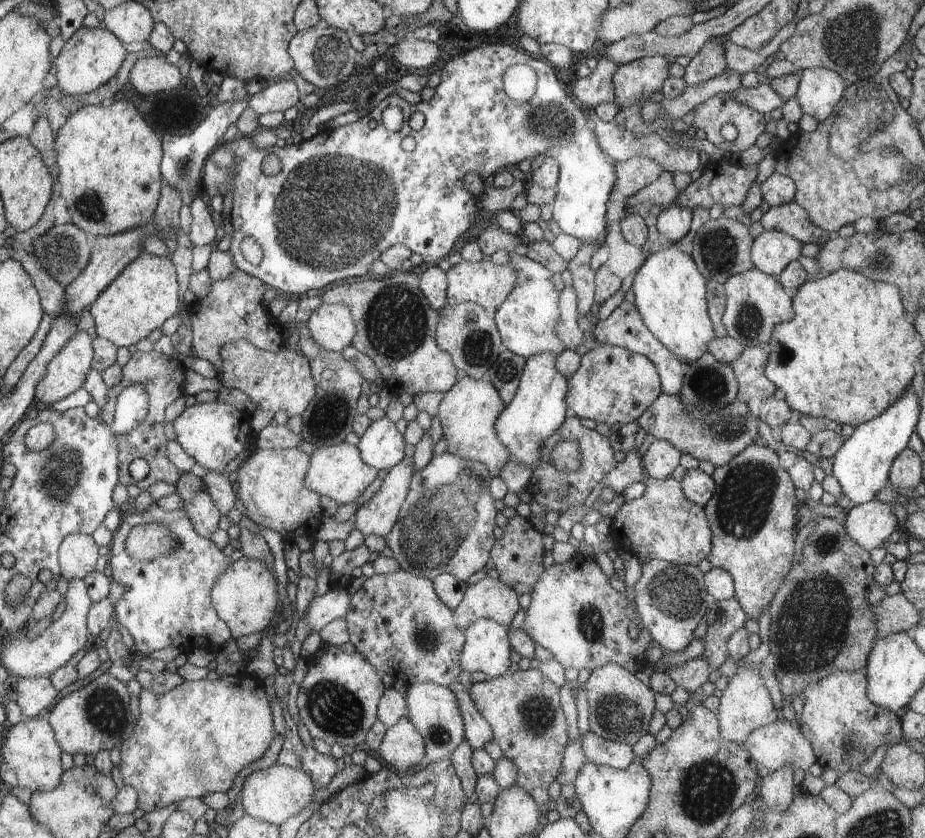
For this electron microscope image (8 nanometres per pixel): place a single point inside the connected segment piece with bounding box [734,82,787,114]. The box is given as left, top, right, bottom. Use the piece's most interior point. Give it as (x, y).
(764, 98)

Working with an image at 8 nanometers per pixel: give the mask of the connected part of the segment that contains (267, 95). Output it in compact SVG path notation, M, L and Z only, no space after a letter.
M292 78L271 82L270 86L252 95L248 100L248 106L256 112L258 116L266 112L285 111L286 108L299 104L300 92Z

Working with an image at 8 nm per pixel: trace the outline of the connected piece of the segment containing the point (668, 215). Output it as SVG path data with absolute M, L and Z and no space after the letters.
M673 203L658 215L657 229L668 240L672 240L676 244L683 236L688 234L692 222L692 213L693 211L690 208Z

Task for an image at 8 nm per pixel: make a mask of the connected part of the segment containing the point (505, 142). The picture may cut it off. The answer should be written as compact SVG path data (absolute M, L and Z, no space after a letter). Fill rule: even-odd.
M480 44L448 61L441 68L441 78L430 100L411 105L394 92L360 120L322 130L299 144L258 148L251 139L253 135L237 135L234 140L218 146L206 161L202 188L207 199L218 194L222 197L232 194L229 221L234 229L228 252L236 268L261 279L280 295L300 299L308 290L320 290L338 280L364 278L368 272L372 273L372 262L394 245L404 245L420 254L424 267L436 264L452 252L460 236L474 228L476 216L481 217L476 196L464 188L464 176L474 172L486 183L507 166L518 166L522 160L532 161L536 156L552 157L559 164L559 182L557 196L552 202L552 214L562 233L583 242L604 244L606 204L617 184L617 167L606 160L597 133L588 124L588 116L564 92L548 60L542 56L536 60L510 45ZM517 64L534 64L537 74L534 94L523 103L512 100L503 89L504 71ZM388 106L401 106L406 118L400 130L391 131L382 124L382 112ZM414 112L425 115L425 124L418 131L408 125ZM268 153L277 154L281 160L282 172L276 176L268 176L261 169L262 160ZM246 236L253 238L263 250L262 261L258 265L246 260L240 249Z

